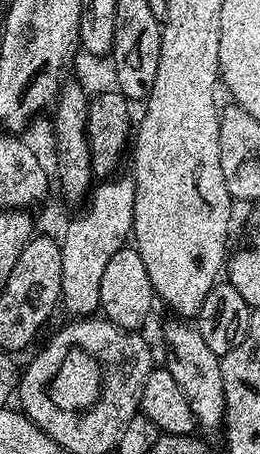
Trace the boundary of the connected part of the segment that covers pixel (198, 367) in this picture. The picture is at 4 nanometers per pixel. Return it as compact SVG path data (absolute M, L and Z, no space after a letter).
M177 319L181 321L169 321L165 325L165 345L169 348L169 361L167 367L171 371L171 375L175 375L175 383L179 383L179 387L183 391L183 395L187 399L187 403L191 407L193 416L197 418L202 426L213 429L222 424L225 420L225 392L223 391L223 371L221 370L221 357L215 351L211 351L211 347L207 347L207 343L203 339L203 335L198 331L196 324L187 322L185 319Z

